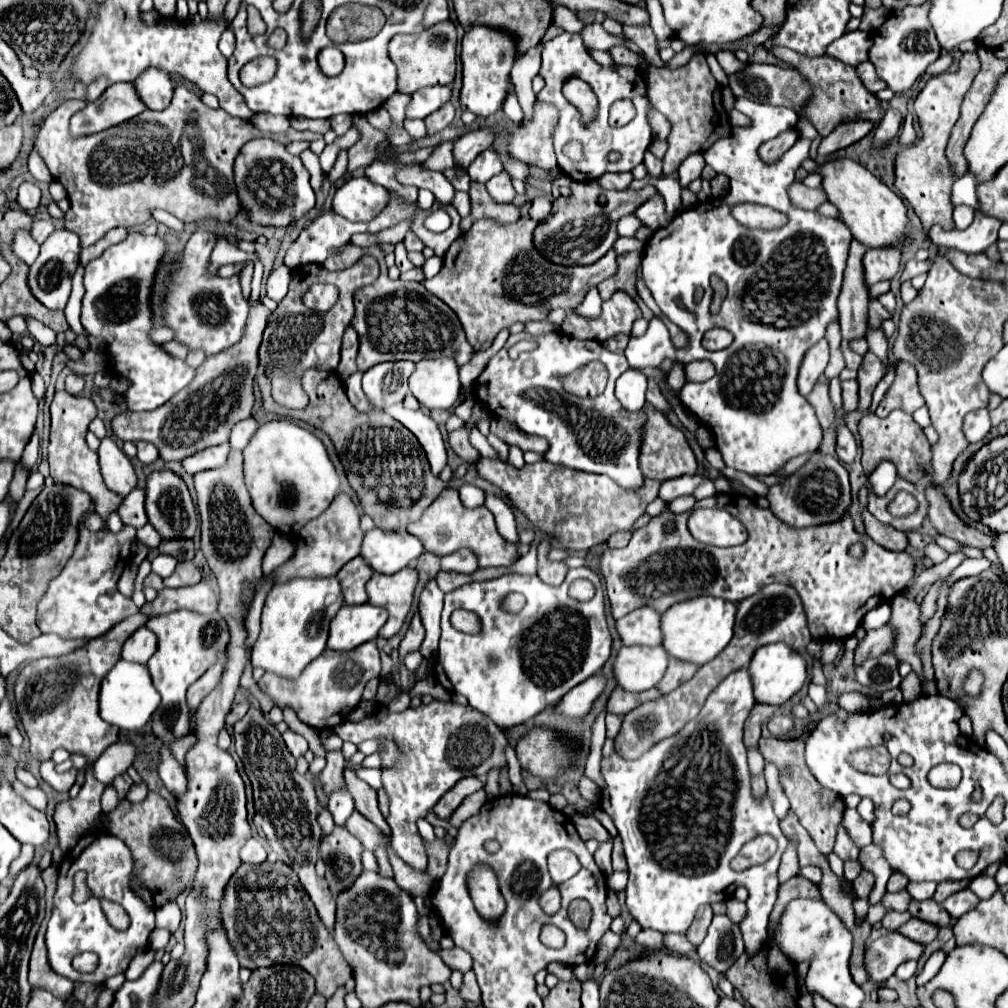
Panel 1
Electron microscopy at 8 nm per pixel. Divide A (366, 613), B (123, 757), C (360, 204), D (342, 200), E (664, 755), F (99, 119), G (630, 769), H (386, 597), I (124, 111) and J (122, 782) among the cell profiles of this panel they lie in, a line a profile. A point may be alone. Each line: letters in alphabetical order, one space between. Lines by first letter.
A
B
C D
E G
F I
H
J

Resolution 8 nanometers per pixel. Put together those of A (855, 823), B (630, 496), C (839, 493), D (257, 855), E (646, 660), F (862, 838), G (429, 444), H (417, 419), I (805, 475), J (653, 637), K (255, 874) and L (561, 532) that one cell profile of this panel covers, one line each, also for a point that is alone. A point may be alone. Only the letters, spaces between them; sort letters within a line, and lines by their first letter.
A F
B L
C I
D
E
G H
J
K

